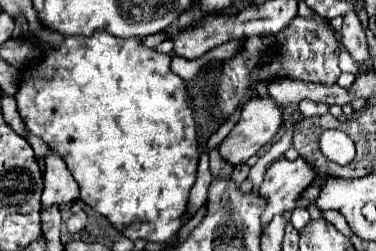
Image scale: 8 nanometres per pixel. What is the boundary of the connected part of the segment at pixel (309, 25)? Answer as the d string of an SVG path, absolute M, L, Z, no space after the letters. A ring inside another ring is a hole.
M293 18L293 22L281 30L277 36L251 36L245 40L243 50L223 64L223 72L219 78L217 88L217 116L229 118L235 108L257 94L255 86L261 80L277 80L277 78L291 78L291 80L305 80L305 82L319 82L319 84L335 84L341 70L337 64L339 58L339 42L331 26L321 18Z

